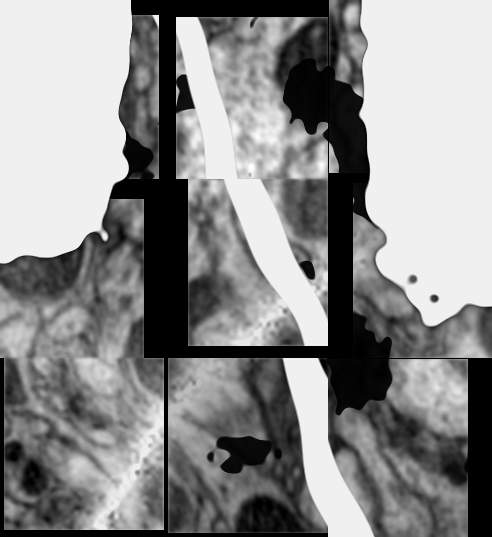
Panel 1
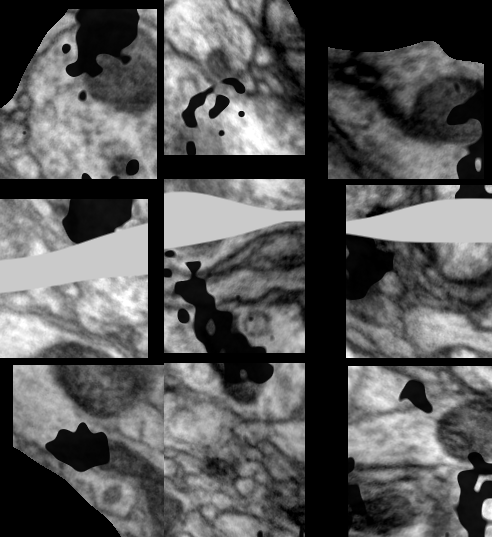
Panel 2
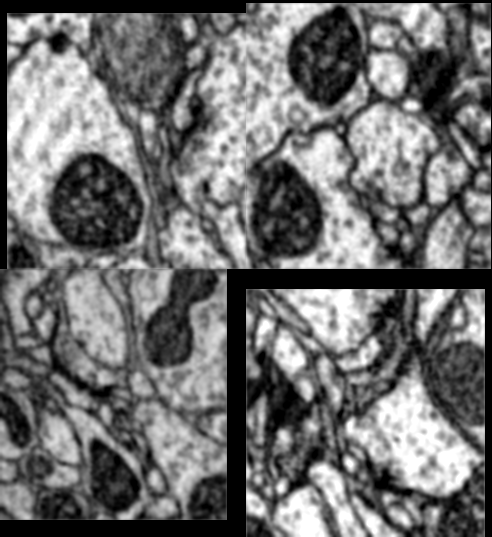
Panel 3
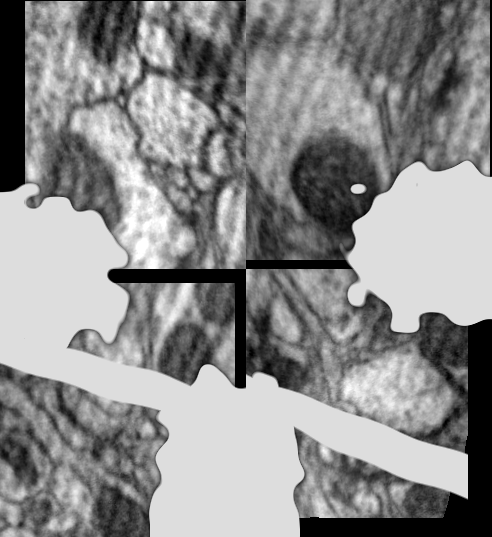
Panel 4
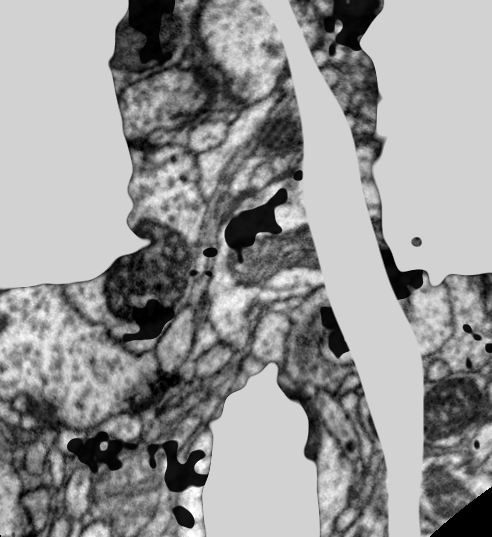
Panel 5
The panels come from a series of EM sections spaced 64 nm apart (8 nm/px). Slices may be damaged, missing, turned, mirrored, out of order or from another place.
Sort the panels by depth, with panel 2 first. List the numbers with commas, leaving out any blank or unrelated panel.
2, 1, 3, 4, 5

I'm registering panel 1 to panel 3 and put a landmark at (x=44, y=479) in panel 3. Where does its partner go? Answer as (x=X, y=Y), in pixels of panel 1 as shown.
(x=76, y=521)

